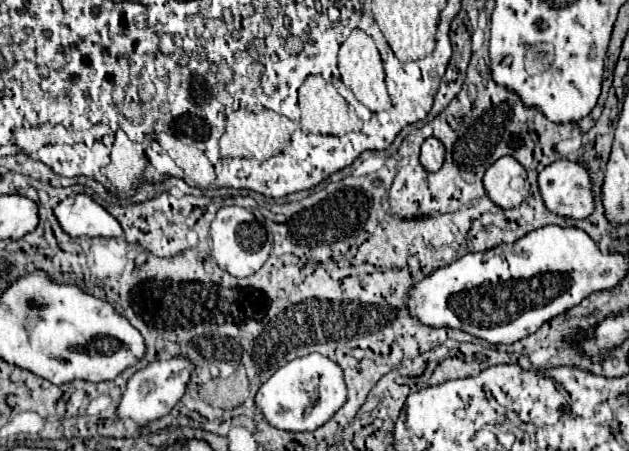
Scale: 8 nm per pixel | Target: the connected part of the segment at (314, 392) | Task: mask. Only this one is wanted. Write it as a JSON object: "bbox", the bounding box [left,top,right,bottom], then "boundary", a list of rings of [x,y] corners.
{"bbox":[256,354,348,432],"boundary":[[[308,354],[282,366],[256,394],[256,404],[262,408],[264,418],[278,430],[312,432],[326,424],[348,400],[342,368],[322,354]]]}

